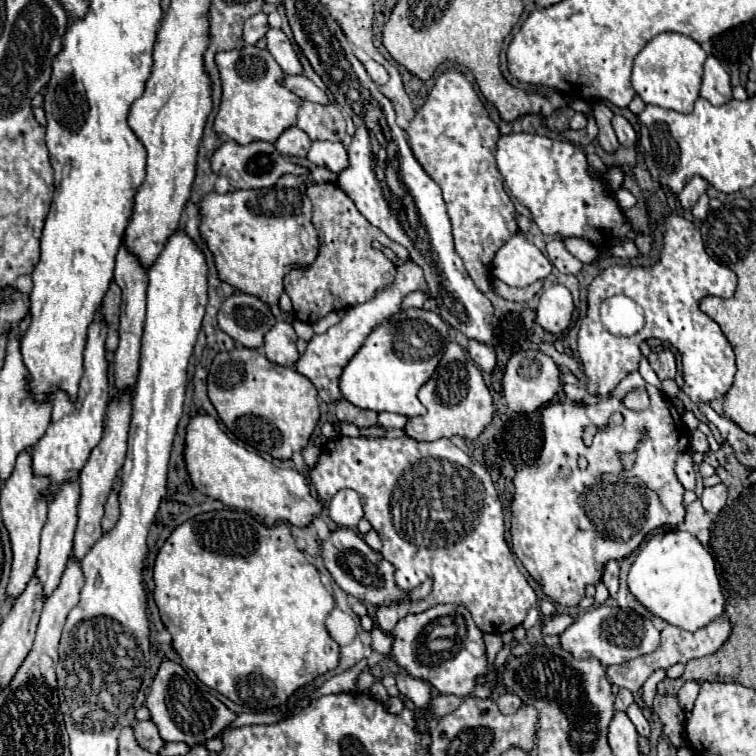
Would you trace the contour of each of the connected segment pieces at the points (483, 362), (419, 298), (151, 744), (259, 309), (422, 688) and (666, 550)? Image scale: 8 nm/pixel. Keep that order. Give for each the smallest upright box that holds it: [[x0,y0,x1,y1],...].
[[465,339,495,373],[401,291,427,309],[133,721,165,753],[217,293,277,349],[395,675,431,707],[629,531,725,631]]

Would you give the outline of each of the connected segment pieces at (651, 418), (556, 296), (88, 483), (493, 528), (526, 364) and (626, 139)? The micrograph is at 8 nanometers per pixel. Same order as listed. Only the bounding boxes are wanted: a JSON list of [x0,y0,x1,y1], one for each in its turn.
[[511,371,689,607],[535,285,573,337],[73,393,131,561],[309,437,537,635],[501,349,561,413],[611,115,637,147]]

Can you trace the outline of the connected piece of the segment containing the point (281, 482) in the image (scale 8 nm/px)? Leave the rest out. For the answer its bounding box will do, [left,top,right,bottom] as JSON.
[183,413,321,527]

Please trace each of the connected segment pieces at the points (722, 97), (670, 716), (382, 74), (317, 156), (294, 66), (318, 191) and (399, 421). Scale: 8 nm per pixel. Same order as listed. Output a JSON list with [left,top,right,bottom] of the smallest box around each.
[[701,55,731,105],[653,695,687,749],[365,61,389,85],[307,141,347,173],[265,27,303,75],[285,183,409,325],[377,413,407,429]]

